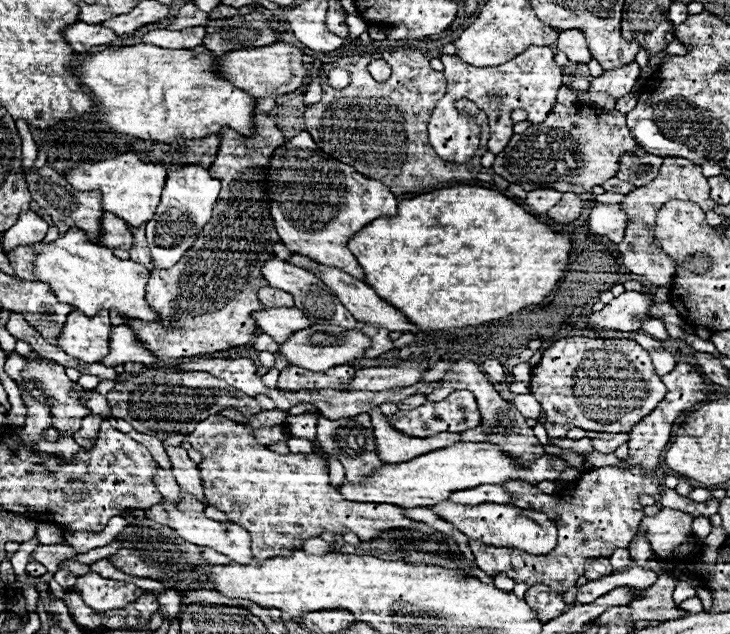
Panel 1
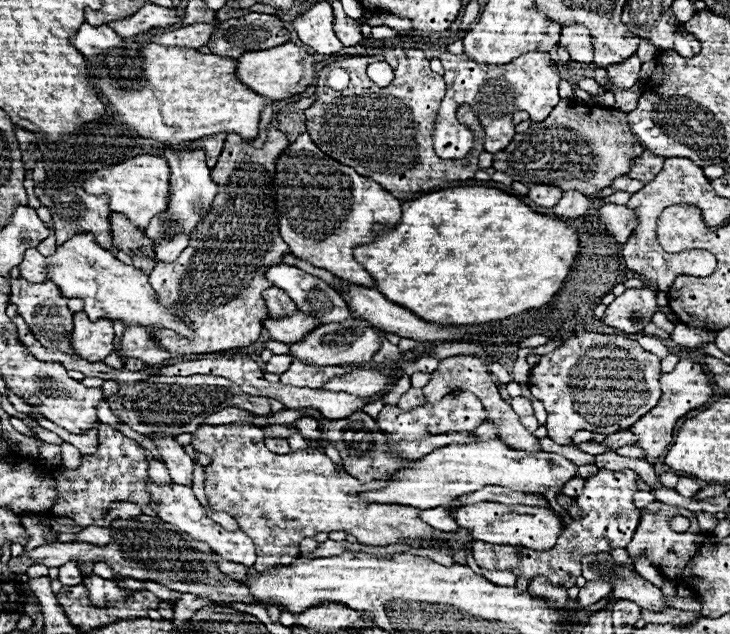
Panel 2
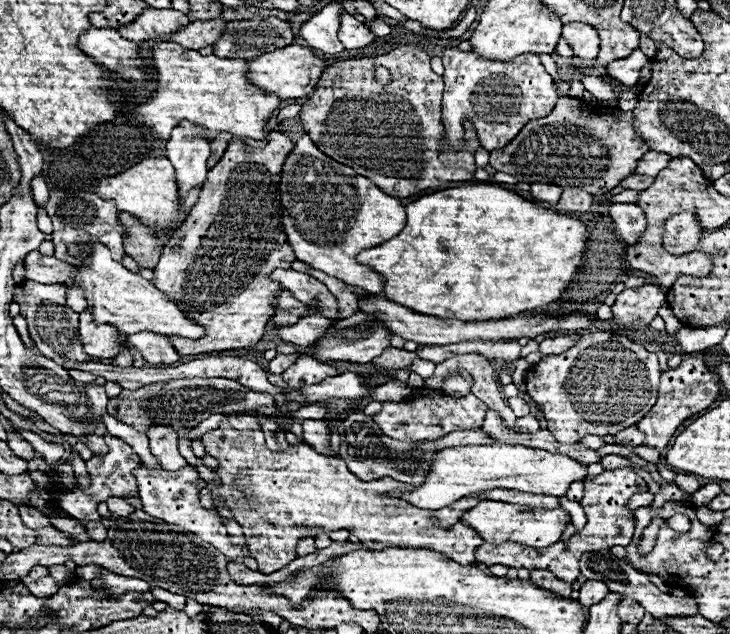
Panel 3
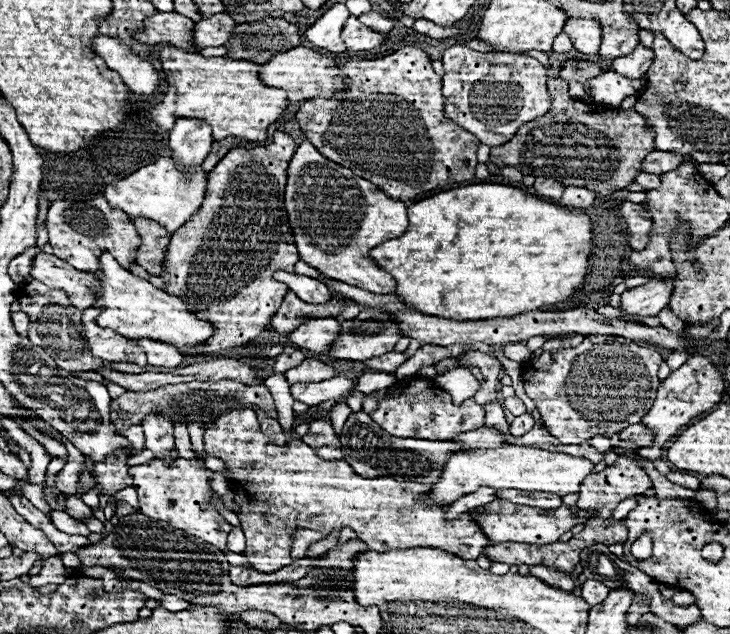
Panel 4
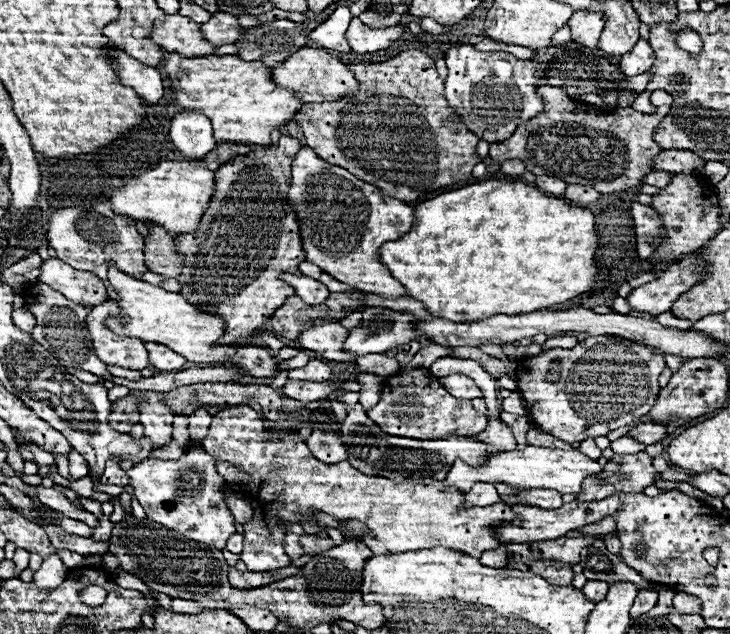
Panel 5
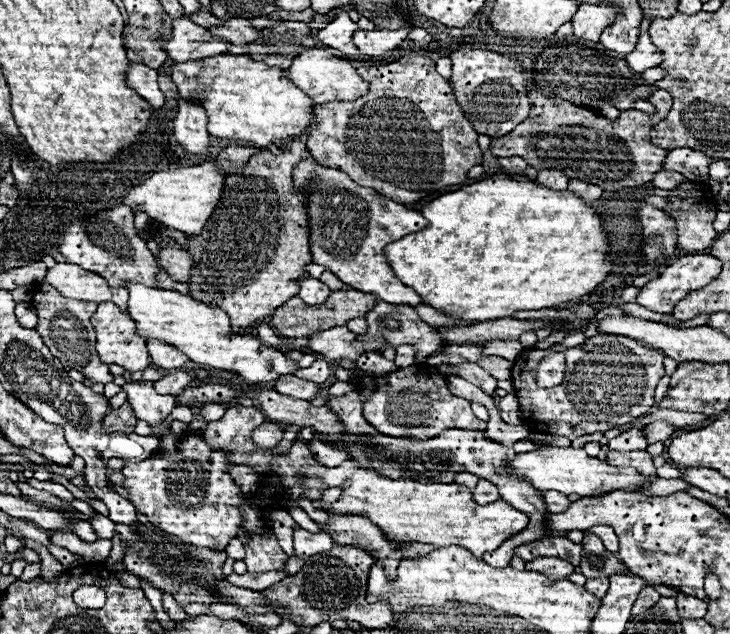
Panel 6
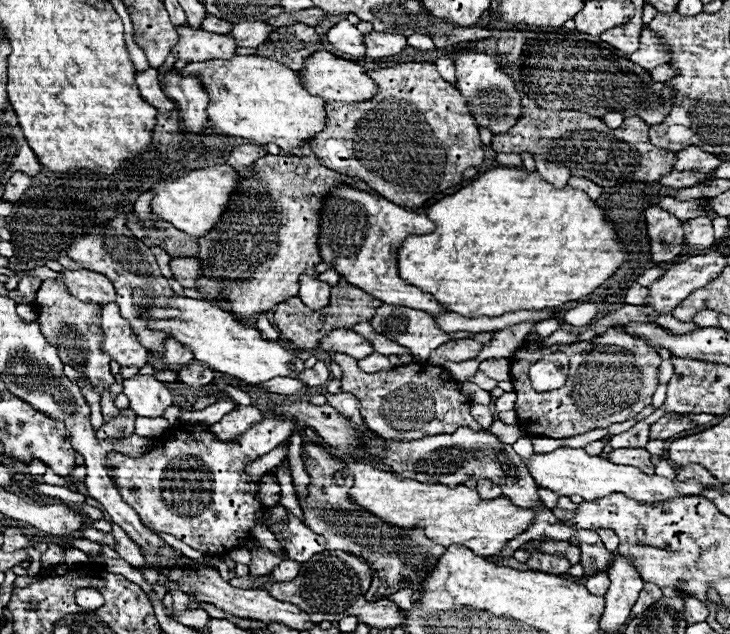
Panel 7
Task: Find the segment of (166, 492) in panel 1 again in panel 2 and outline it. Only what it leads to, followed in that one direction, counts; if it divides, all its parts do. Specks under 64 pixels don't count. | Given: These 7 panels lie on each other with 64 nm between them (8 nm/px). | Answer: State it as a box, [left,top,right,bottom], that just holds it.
[138,442,170,484]

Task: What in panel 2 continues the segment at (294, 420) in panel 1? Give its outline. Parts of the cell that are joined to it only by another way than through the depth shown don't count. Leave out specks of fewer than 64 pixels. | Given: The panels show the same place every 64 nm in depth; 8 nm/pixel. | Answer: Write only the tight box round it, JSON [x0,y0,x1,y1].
[296,416,324,442]

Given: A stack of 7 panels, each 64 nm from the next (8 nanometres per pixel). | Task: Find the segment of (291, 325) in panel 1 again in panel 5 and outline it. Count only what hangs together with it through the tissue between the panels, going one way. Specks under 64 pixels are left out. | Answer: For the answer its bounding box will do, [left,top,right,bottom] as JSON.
[298,322,354,362]

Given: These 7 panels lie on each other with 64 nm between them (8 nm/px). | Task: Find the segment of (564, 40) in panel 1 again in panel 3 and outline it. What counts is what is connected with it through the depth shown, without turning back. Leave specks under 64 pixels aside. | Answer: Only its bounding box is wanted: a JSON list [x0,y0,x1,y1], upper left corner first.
[562,22,600,58]

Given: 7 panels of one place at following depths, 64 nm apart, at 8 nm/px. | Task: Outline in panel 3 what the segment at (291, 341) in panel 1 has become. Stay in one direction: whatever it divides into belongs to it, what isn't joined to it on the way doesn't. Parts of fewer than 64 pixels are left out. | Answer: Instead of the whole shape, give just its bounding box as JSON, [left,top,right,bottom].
[306,312,392,364]

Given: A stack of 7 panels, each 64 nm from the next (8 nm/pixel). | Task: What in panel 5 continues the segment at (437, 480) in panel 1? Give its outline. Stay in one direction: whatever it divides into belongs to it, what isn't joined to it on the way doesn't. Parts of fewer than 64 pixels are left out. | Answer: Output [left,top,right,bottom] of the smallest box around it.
[446,446,604,494]

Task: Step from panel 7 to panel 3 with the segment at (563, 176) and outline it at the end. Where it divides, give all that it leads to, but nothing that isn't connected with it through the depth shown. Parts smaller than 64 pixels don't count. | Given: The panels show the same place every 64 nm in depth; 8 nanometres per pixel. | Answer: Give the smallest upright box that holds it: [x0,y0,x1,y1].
[530,182,562,206]

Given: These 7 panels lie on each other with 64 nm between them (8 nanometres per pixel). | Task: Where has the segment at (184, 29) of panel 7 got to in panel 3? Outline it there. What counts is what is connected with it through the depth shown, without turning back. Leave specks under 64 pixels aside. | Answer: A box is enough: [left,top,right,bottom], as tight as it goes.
[118,8,190,42]

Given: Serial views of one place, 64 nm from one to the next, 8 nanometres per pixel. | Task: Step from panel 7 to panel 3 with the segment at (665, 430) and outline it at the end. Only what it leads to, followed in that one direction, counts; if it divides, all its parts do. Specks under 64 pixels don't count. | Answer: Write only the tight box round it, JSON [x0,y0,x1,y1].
[616,426,644,446]

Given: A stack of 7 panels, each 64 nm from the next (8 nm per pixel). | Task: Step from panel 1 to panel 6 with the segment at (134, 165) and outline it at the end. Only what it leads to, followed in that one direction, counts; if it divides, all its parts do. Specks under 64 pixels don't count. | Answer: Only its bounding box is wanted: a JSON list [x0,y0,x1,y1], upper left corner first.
[122,162,226,236]

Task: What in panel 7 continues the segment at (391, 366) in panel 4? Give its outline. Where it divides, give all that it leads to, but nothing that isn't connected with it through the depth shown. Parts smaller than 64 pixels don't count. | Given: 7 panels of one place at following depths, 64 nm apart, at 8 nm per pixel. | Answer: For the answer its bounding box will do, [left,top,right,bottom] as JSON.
[358,352,392,374]

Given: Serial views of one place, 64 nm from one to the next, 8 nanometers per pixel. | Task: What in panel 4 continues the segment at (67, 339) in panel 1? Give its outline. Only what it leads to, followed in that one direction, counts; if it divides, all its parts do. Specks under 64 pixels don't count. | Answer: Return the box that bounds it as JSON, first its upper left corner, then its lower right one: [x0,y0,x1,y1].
[82,308,146,366]

